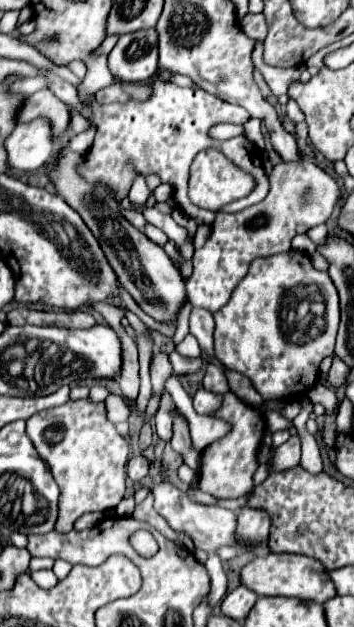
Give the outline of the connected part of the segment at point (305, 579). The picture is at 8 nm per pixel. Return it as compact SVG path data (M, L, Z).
M269 553L267 557L255 557L241 571L241 583L253 589L259 597L297 597L301 601L325 603L337 595L335 585L327 573L327 569L313 557L295 555L295 553Z

